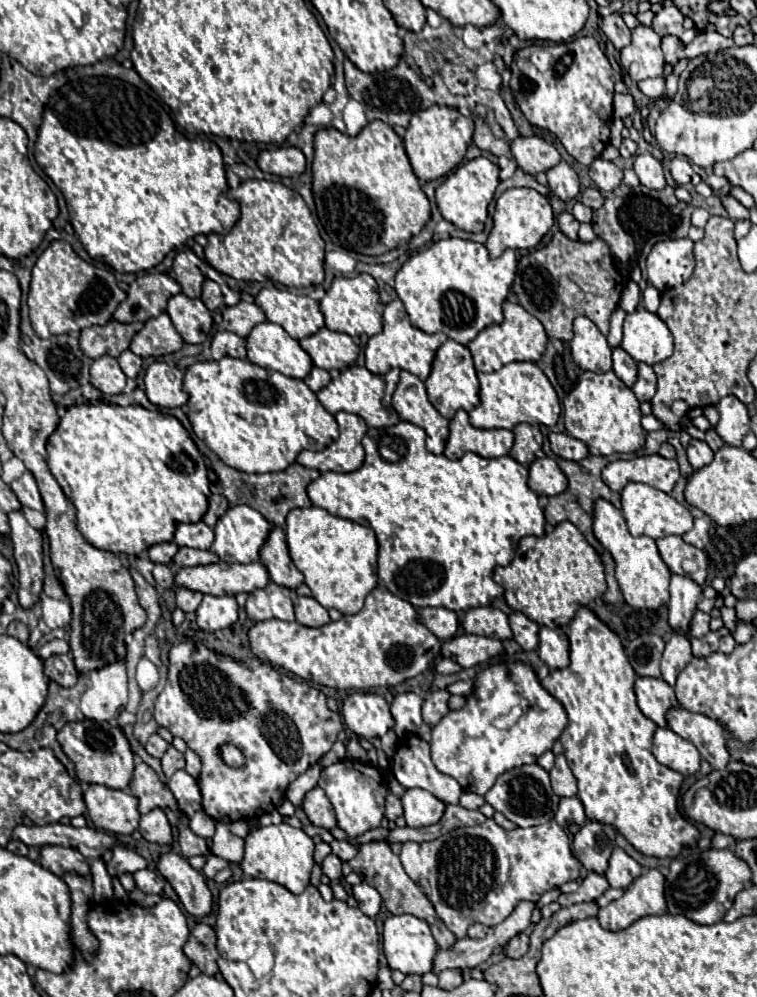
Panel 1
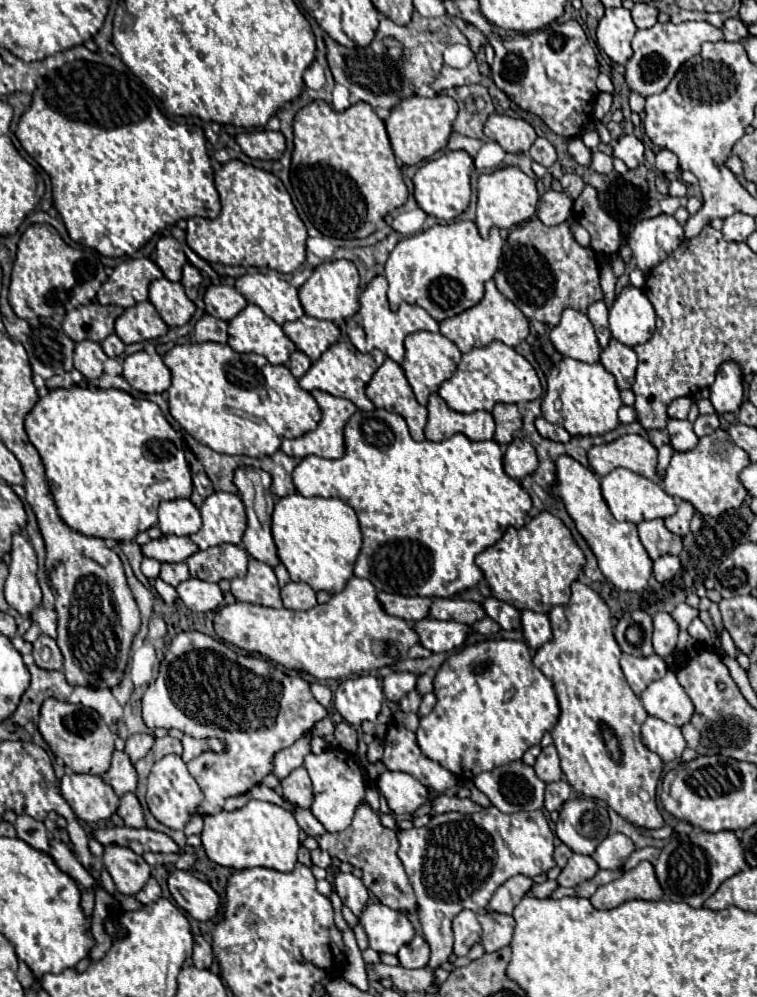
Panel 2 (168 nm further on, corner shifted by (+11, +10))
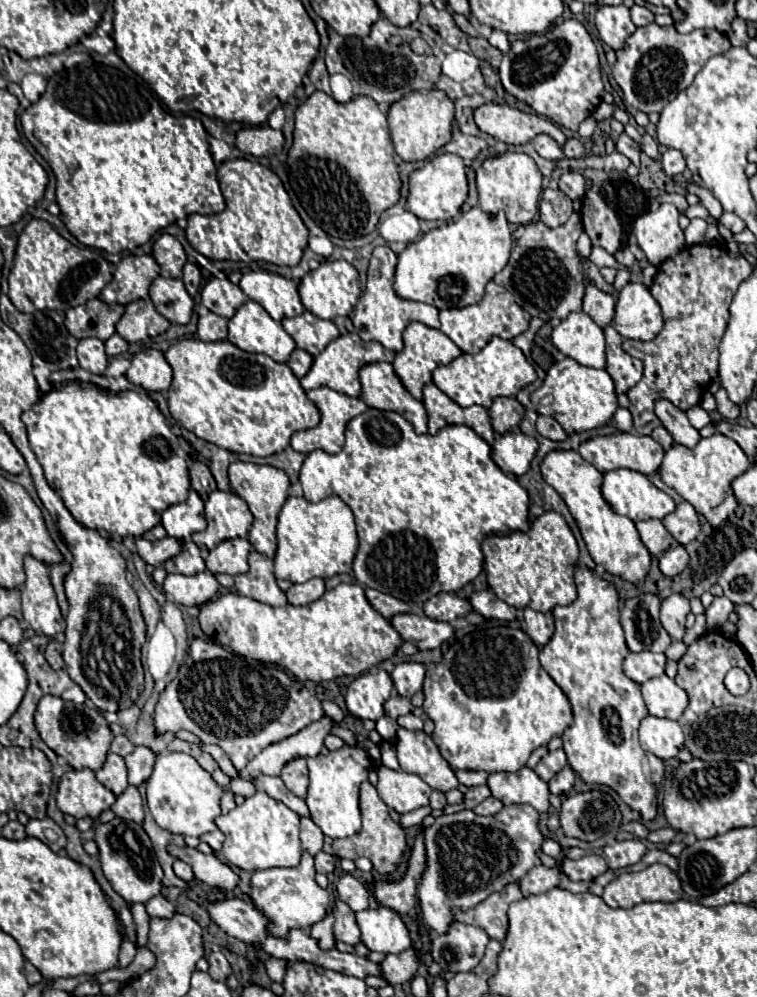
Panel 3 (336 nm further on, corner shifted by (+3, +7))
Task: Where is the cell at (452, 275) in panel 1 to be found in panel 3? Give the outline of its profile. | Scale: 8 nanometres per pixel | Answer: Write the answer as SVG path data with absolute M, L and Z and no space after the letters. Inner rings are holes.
M476 206L476 208L468 210L466 214L462 214L456 222L450 222L446 226L426 232L418 242L410 242L406 246L406 250L402 254L398 254L398 264L396 264L396 274L394 274L394 290L404 300L432 304L438 310L480 304L484 298L486 284L506 266L506 262L510 258L510 248L512 248L512 234L510 234L504 212L500 212L496 218L488 218L488 214L484 214Z

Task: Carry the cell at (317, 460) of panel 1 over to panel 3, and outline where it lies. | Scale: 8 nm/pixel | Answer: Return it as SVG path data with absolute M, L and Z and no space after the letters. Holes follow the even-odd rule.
M326 386L310 390L306 396L318 406L318 410L322 414L322 420L320 420L320 424L316 428L310 428L310 430L304 430L304 432L296 432L292 436L292 444L290 446L296 452L302 452L302 454L310 454L312 450L324 450L328 454L338 454L342 450L342 446L344 446L344 430L346 430L348 422L354 416L358 416L364 410L368 410L368 406L360 398L352 398L352 396L346 396L346 394L334 392L334 390L326 388Z

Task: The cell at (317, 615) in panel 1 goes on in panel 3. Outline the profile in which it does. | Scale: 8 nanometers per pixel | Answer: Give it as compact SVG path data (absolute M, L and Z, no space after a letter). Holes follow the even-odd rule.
M312 578L304 584L292 584L292 588L286 592L286 596L288 596L288 602L292 606L306 606L306 604L312 604L318 598L322 598L324 592L326 592L324 590L324 580L322 578Z

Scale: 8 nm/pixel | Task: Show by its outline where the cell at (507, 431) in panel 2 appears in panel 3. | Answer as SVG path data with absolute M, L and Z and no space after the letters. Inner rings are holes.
M496 398L496 402L490 406L490 418L494 432L508 434L524 420L524 406L516 398Z

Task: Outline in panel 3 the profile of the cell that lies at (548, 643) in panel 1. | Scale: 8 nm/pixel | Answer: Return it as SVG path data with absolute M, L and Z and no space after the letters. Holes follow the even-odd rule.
M524 608L524 620L526 620L526 634L534 640L534 644L544 646L552 634L554 634L554 616L536 612L532 608Z

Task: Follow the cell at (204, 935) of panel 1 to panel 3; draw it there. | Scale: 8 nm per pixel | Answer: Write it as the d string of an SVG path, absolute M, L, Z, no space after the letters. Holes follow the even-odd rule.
M210 952L208 956L206 956L206 960L208 960L208 964L210 964L210 968L208 968L208 974L214 978L214 980L226 980L226 976L230 974L230 964L228 964L228 960L224 958L224 954L222 952Z

